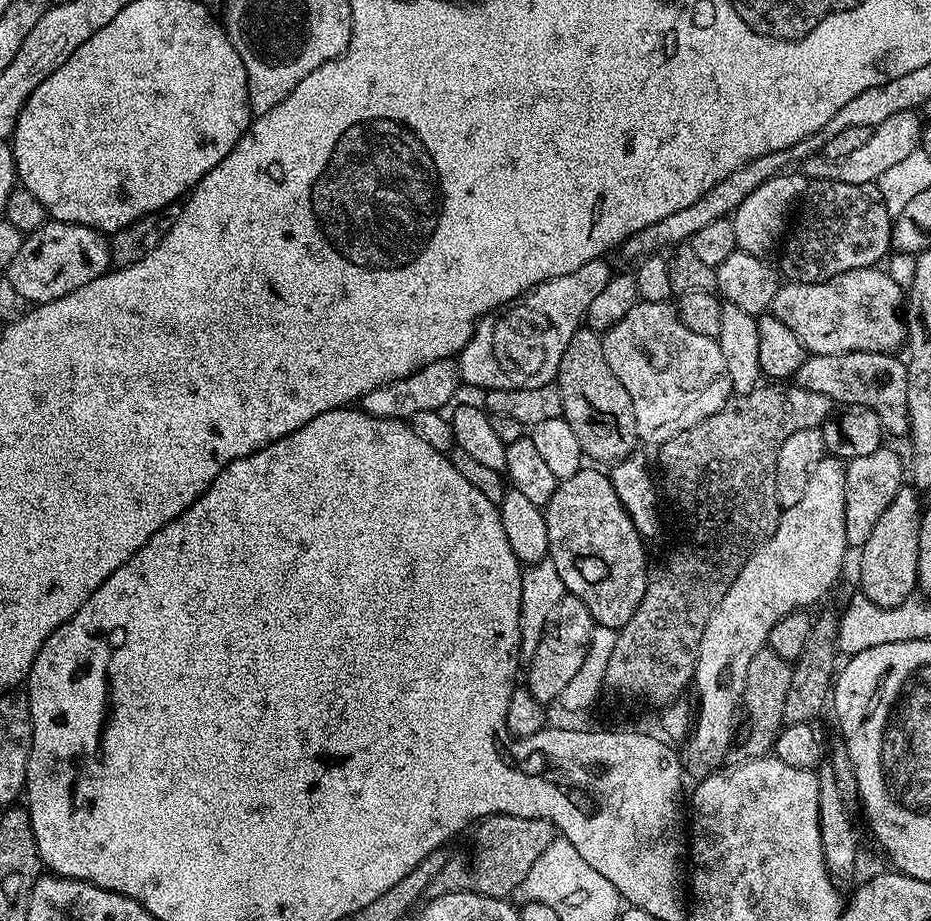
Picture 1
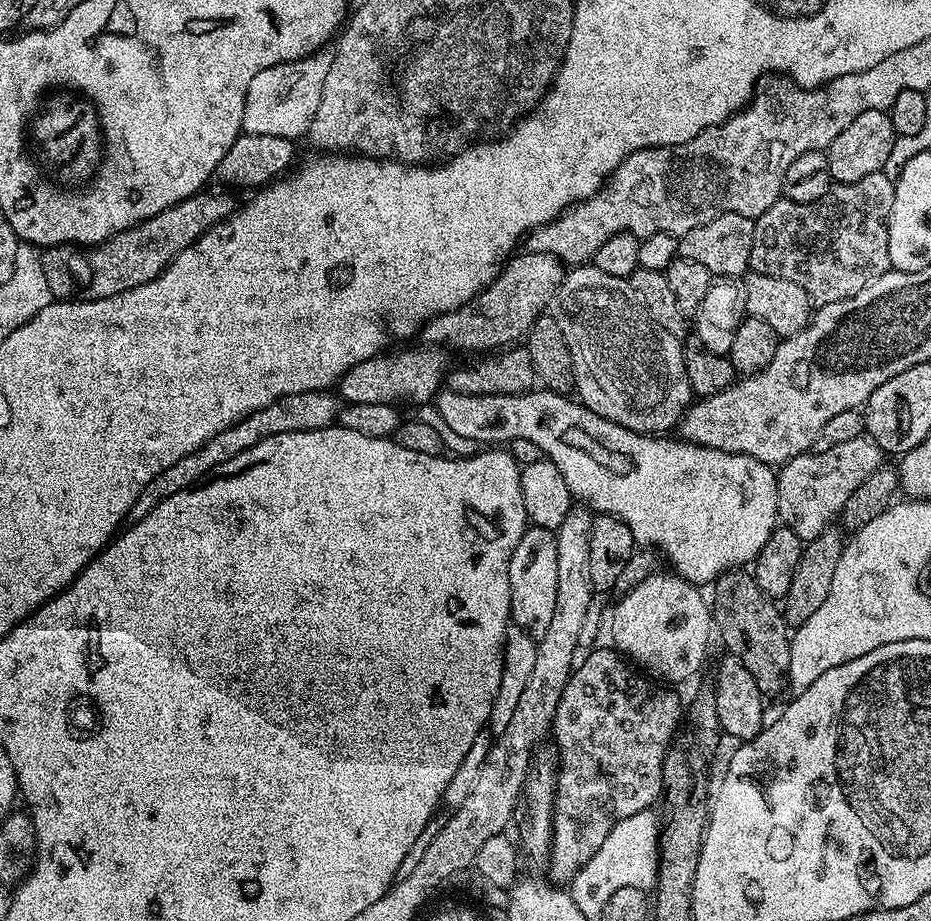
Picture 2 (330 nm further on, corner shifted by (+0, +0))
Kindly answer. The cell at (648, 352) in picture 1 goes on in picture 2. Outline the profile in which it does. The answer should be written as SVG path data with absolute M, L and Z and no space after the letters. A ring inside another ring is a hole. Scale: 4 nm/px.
M594 266L573 267L552 299L550 314L558 322L570 350L574 392L579 403L635 432L664 434L669 431L667 428L675 429L679 425L694 400L690 378L686 378L683 343L674 334L666 334L646 314L642 302L638 302L638 294L630 290L625 277L602 274Z

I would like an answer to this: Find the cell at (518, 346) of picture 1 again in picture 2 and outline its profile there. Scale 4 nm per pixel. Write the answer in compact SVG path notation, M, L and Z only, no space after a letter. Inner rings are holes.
M440 346L419 347L412 348L409 352L393 351L391 354L381 354L354 365L340 379L339 399L347 405L366 402L395 405L396 400L409 400L410 403L416 404L415 406L424 406L435 401L445 383L446 369L449 367L448 360L444 357L445 349Z

